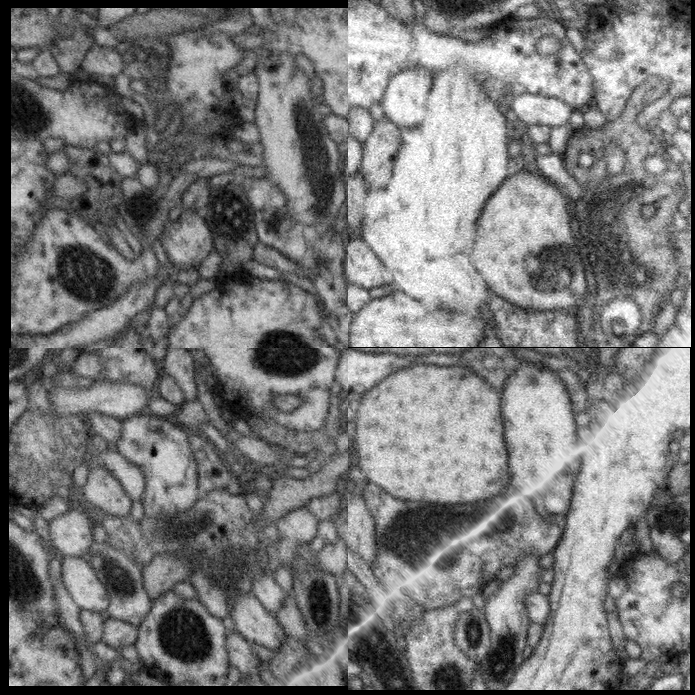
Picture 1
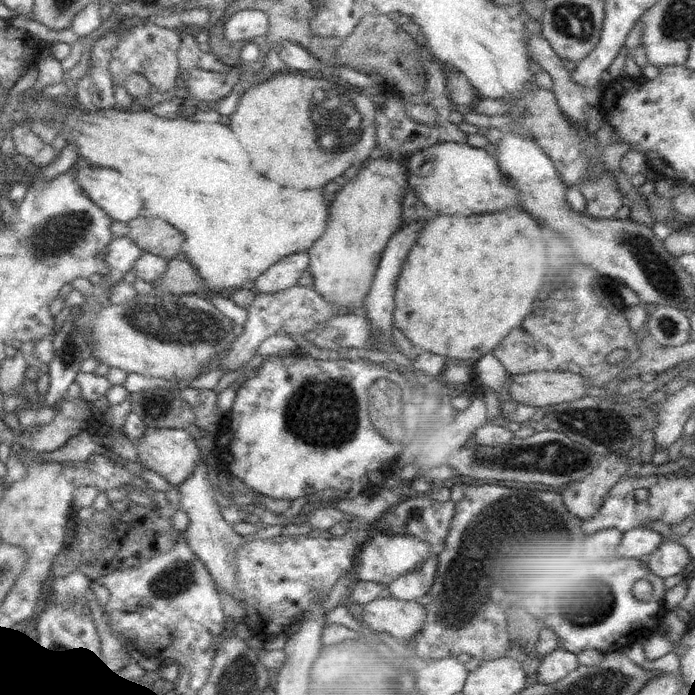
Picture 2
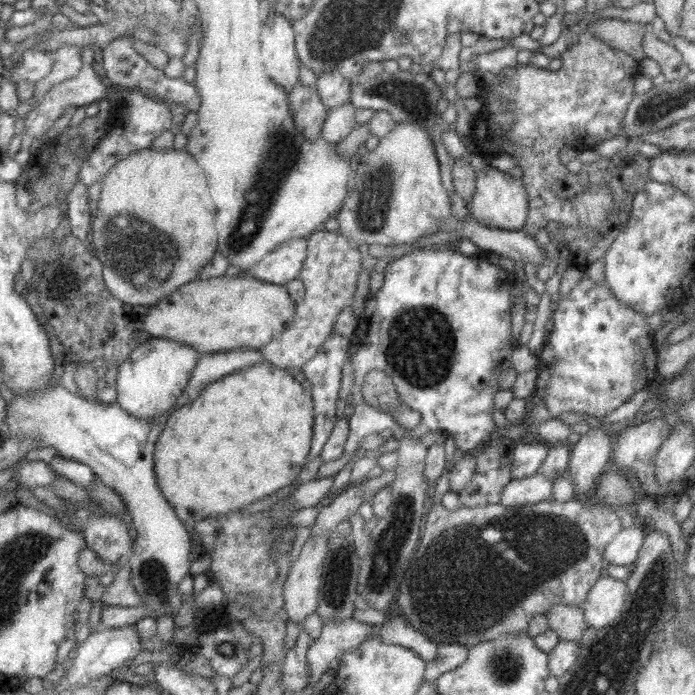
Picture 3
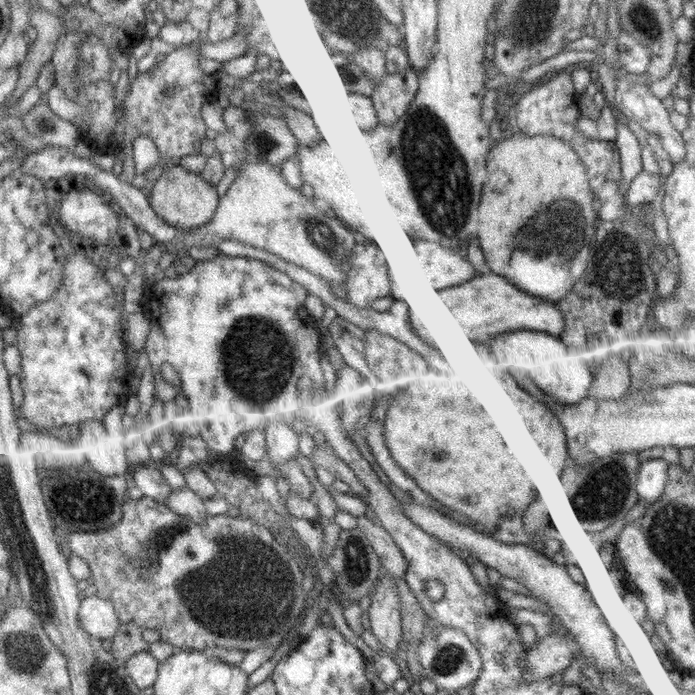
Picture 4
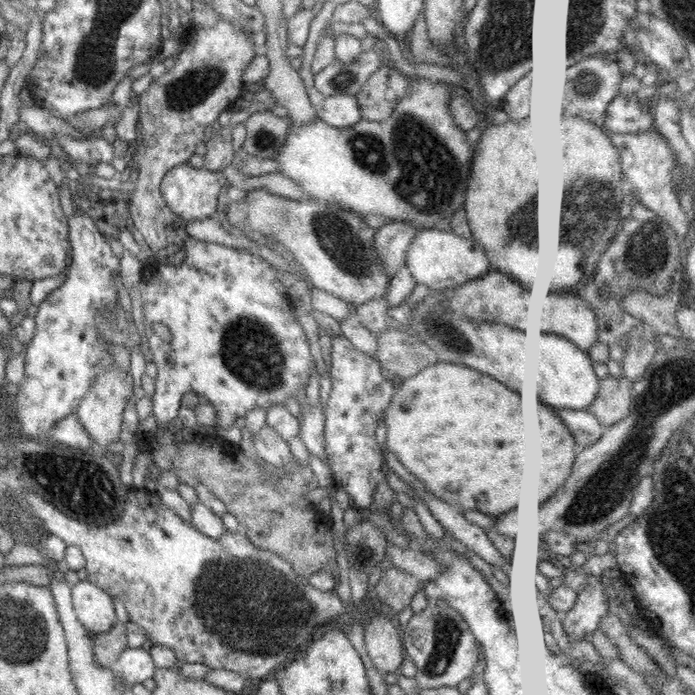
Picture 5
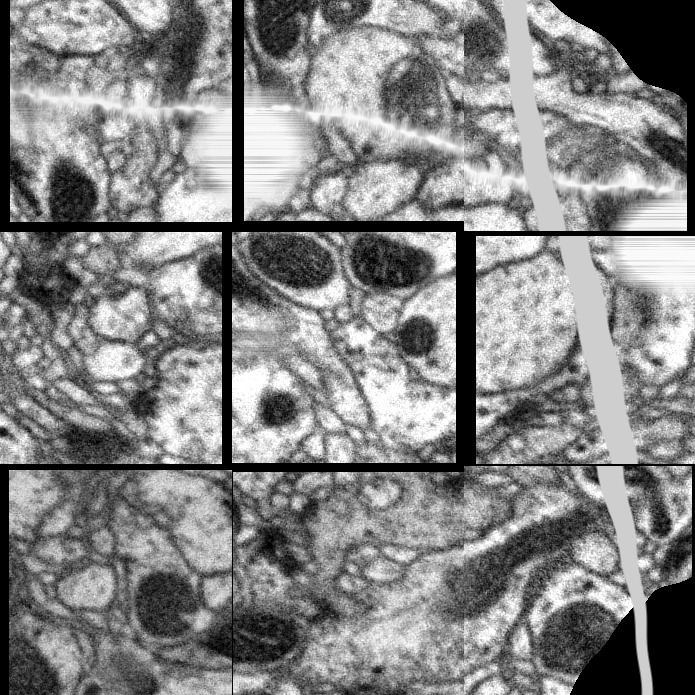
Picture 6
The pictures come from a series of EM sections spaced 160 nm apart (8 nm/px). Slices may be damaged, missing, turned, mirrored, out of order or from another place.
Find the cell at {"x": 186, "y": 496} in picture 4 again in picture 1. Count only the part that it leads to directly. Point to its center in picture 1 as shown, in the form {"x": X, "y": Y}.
{"x": 130, "y": 477}

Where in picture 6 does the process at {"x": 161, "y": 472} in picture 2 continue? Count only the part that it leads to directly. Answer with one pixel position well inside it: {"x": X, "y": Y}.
{"x": 126, "y": 318}

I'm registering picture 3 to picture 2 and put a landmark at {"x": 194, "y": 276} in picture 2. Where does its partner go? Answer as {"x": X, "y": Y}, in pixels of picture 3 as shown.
{"x": 330, "y": 179}

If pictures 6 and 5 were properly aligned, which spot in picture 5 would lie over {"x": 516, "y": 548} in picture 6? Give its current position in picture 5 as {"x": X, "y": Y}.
{"x": 333, "y": 616}

